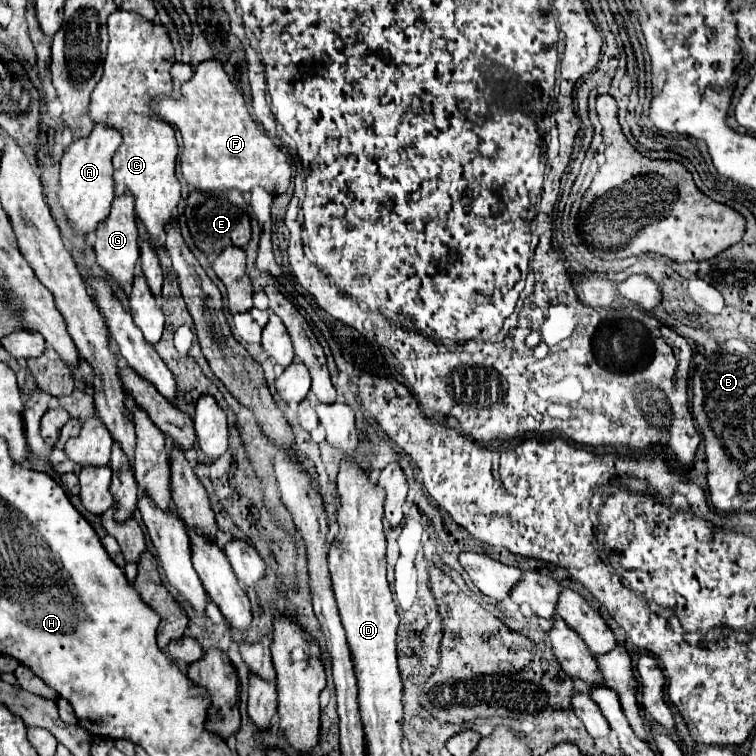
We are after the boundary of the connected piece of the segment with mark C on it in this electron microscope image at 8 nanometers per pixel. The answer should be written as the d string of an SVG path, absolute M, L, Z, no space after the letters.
M116 10L108 18L108 38L104 74L92 92L88 114L94 124L106 124L122 134L122 144L114 154L112 178L118 188L126 188L134 196L136 218L148 230L152 246L160 248L180 202L180 182L174 174L178 144L174 128L152 112L150 102L172 92L170 68L176 62L174 46L166 28L122 10Z

